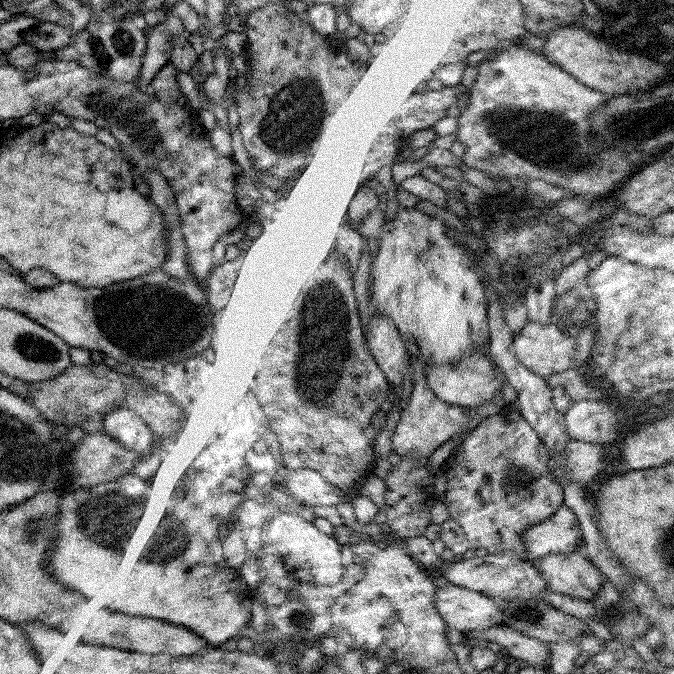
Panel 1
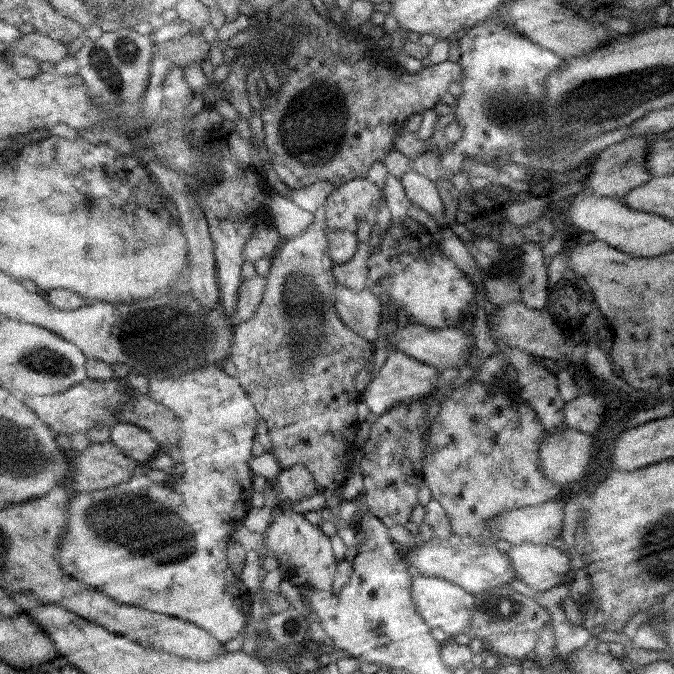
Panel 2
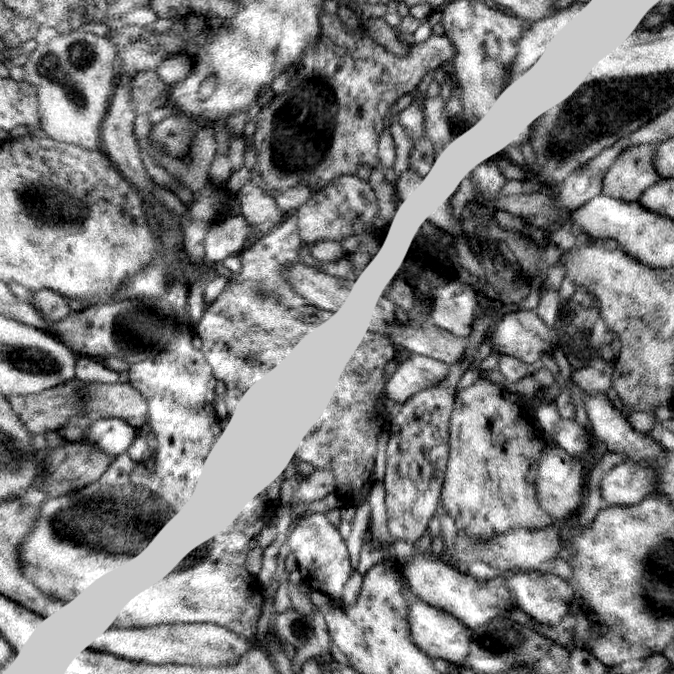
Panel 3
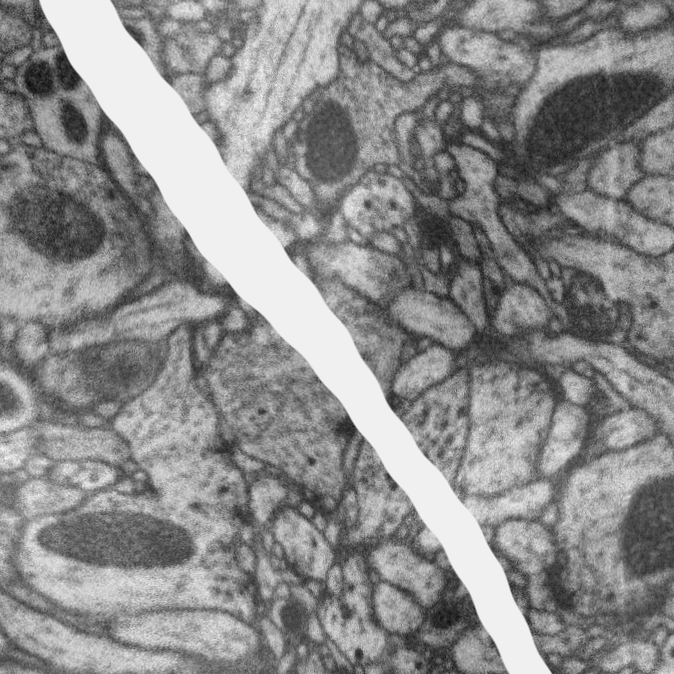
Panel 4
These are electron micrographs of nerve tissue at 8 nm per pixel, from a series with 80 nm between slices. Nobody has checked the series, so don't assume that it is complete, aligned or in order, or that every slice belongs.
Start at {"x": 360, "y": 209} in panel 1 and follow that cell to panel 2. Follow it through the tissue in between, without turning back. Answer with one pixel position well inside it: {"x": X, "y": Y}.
{"x": 345, "y": 209}

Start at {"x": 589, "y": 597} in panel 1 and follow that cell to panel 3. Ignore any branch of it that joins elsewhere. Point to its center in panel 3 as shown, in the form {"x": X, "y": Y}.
{"x": 544, "y": 598}

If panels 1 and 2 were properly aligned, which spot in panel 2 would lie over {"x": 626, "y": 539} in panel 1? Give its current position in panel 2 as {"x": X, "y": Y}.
{"x": 620, "y": 534}

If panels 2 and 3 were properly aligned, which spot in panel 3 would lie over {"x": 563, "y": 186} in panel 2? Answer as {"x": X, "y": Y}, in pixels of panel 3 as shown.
{"x": 583, "y": 189}

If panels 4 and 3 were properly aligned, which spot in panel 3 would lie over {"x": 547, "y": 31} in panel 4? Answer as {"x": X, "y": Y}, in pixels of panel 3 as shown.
{"x": 522, "y": 6}

